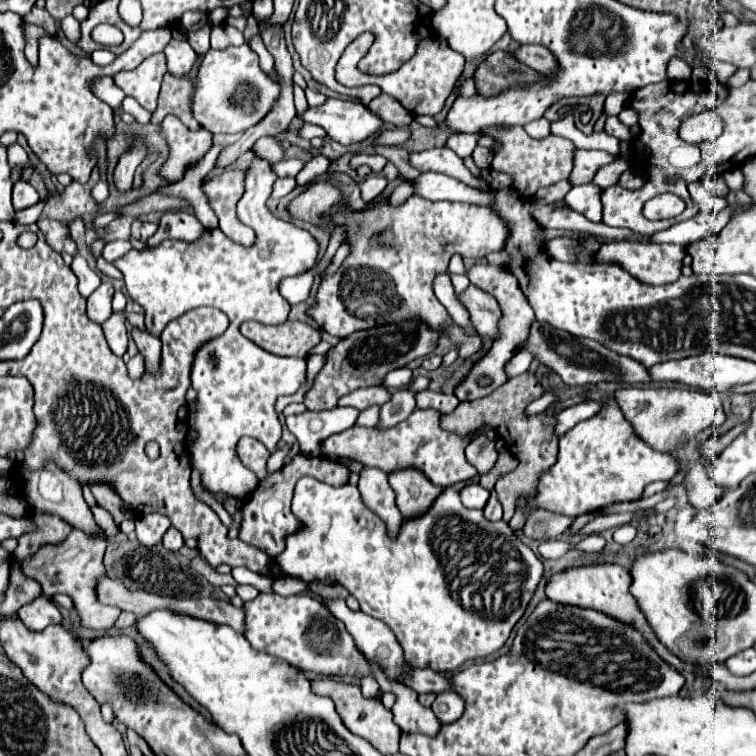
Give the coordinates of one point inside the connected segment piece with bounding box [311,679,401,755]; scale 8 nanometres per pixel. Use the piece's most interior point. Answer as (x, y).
(367, 718)

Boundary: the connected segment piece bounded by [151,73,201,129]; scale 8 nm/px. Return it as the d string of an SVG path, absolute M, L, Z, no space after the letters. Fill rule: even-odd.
M173 75L163 77L161 93L159 93L159 105L151 117L151 123L159 125L167 115L179 117L189 129L199 129L201 125L191 115L191 91L193 91L193 79L177 79Z

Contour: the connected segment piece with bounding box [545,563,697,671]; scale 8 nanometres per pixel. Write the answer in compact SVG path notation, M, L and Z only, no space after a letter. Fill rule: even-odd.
M597 563L597 565L581 565L581 567L567 567L559 573L555 573L547 585L545 585L545 595L551 599L551 601L557 601L557 603L569 603L569 605L581 605L581 607L591 607L591 609L599 609L611 617L617 617L619 621L625 621L625 623L633 623L639 631L643 631L643 635L647 637L647 641L657 649L657 653L669 663L673 665L675 669L679 671L685 671L685 669L691 669L691 671L697 671L695 665L689 665L689 663L683 663L679 661L675 655L671 655L655 637L655 633L651 631L649 623L645 621L643 613L639 611L633 595L629 593L629 571L621 565L615 565L615 563Z

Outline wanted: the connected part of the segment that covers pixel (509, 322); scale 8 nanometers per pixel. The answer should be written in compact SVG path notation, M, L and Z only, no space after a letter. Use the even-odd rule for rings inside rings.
M477 263L473 265L469 271L467 271L467 277L473 285L477 285L479 289L483 289L485 293L489 293L491 297L497 299L499 303L499 309L501 309L501 319L499 319L499 333L497 337L493 339L493 345L491 349L471 367L471 371L467 373L467 377L455 387L455 395L459 401L473 401L473 399L481 399L481 397L487 397L489 393L493 393L497 387L501 387L503 383L507 383L507 373L505 373L505 365L507 361L525 345L525 341L529 339L529 329L533 325L533 319L535 319L535 313L531 309L531 305L527 303L525 295L521 293L519 289L519 283L517 279L507 273L505 267L495 267L495 265L489 265L489 263ZM481 375L487 375L493 379L493 383L489 387L479 387L477 385L477 377Z

